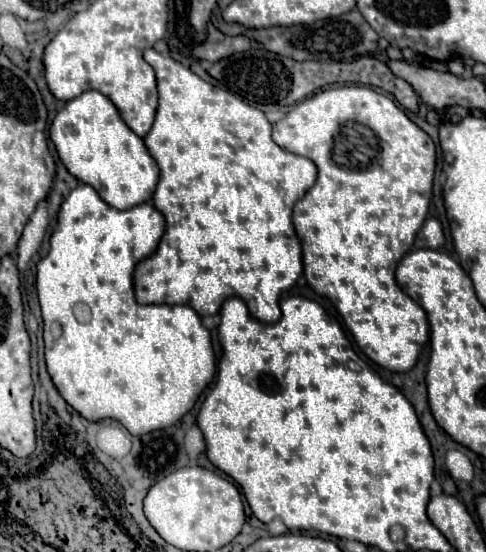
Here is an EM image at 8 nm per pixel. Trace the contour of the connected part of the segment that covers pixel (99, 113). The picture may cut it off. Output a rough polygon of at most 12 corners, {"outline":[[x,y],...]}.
{"outline":[[97,90],[51,124],[65,168],[117,210],[149,202],[159,168]]}

